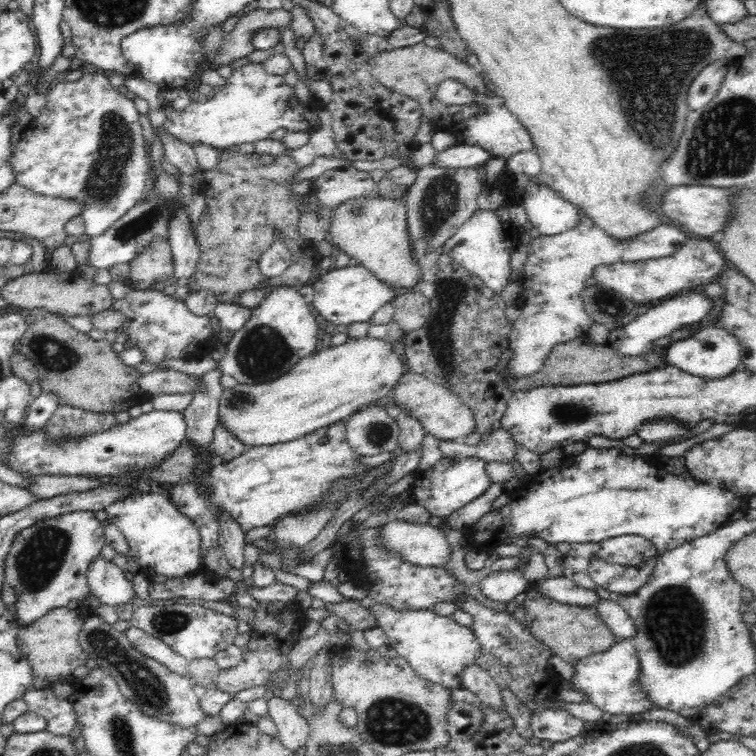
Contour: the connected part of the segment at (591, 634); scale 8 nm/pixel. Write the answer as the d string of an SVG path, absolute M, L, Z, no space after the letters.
M533 588L527 591L523 605L525 624L530 632L552 651L553 656L559 656L573 665L587 656L606 652L618 640L606 626L596 607L562 604Z

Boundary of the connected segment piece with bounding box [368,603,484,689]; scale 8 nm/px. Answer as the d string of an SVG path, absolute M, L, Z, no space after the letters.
M384 604L370 606L378 627L386 632L386 645L405 658L414 672L434 684L446 688L461 687L462 672L476 662L484 652L471 627L458 624L452 617L432 612L432 609L398 611Z

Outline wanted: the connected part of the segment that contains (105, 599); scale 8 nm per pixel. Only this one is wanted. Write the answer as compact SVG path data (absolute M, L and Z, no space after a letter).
M100 556L89 564L87 580L91 594L102 606L108 604L117 609L122 604L131 603L131 598L136 595L131 576Z

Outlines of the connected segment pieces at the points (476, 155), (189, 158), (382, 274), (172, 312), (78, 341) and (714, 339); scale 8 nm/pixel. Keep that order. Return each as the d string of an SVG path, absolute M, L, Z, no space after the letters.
M458 142L457 145L438 151L434 163L444 168L472 168L480 169L491 157L491 152L478 145Z
M163 127L159 128L159 140L163 146L164 158L167 162L174 164L179 173L193 175L199 168L194 149L188 143L184 143L168 133Z
M380 194L373 199L352 198L328 216L330 240L338 250L344 250L354 264L366 267L378 280L397 291L412 290L422 280L422 267L412 257L408 235L407 210L404 201Z
M161 287L131 289L122 300L114 301L112 308L126 317L123 329L130 336L128 344L140 349L144 353L144 362L150 365L159 365L174 358L198 359L210 356L220 343L210 316L192 314L185 302L179 302L172 295L162 293Z
M18 308L16 313L20 314L27 323L27 330L24 336L18 340L15 348L16 352L21 353L23 356L26 356L29 360L32 360L35 363L36 369L38 370L38 382L42 386L43 392L52 392L58 394L60 396L60 404L62 405L70 405L76 408L83 408L84 410L90 412L107 412L107 413L115 413L122 412L122 410L127 410L131 406L135 404L140 404L141 402L150 401L151 395L146 394L140 389L139 379L143 376L135 367L126 366L126 364L122 364L120 358L118 358L119 348L115 346L115 344L111 344L108 340L93 340L90 338L89 334L84 334L76 328L73 328L70 324L68 324L64 317L60 315L53 314L52 312L46 311L45 309L22 309Z
M716 326L702 328L698 336L678 340L664 350L668 364L700 378L724 378L742 367L739 341L724 328L716 328Z

